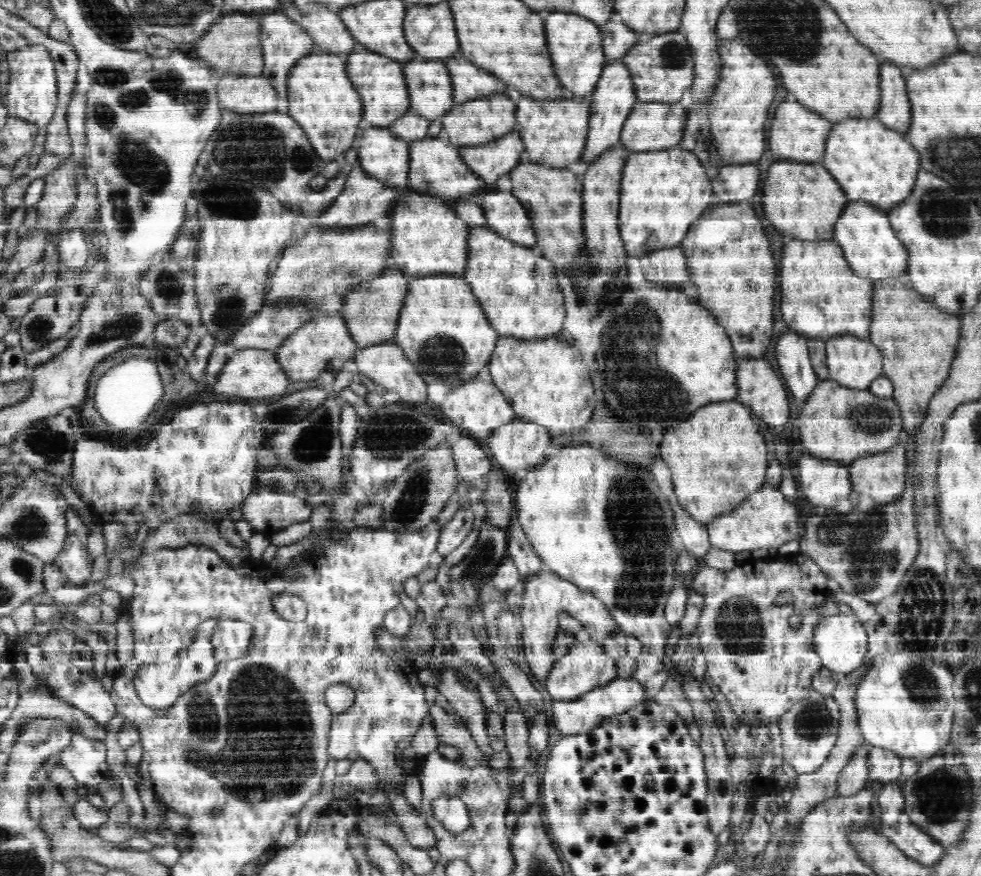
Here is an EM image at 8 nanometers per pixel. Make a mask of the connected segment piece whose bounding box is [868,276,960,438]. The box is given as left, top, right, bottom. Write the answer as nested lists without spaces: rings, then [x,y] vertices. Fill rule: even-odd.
[[[908,278],[882,280],[876,284],[872,300],[872,322],[868,338],[884,352],[883,375],[892,381],[896,404],[903,417],[903,432],[914,437],[923,420],[931,398],[943,386],[956,358],[956,344],[960,338],[960,318],[940,312],[932,302],[926,302],[916,289],[910,288]],[[894,344],[902,344],[904,354],[894,354]]]

